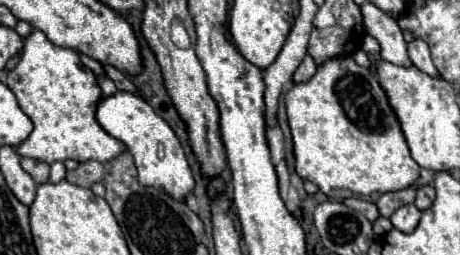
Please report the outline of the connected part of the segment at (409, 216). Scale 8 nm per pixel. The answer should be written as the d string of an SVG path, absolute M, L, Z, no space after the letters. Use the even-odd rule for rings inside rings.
M405 204L391 214L393 226L401 232L413 232L413 228L419 224L419 218L421 218L421 212L415 204Z

